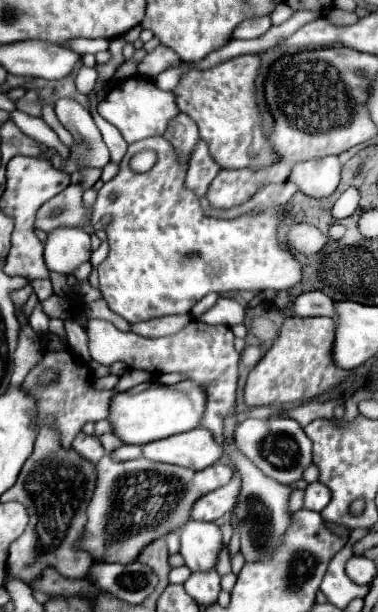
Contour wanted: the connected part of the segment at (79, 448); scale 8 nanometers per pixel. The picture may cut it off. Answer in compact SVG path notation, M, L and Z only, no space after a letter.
M83 431L81 433L77 433L77 437L75 437L75 441L73 441L73 447L75 447L75 451L79 453L79 455L83 455L85 459L89 459L89 461L99 461L107 451L103 449L103 445L101 445L101 441L97 439L97 435L85 435Z

